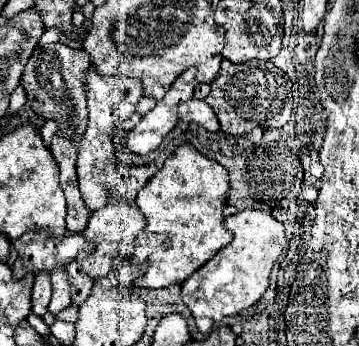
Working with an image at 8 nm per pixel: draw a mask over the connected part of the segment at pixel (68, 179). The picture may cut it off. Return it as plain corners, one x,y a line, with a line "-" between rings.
48,44
48,46
38,46
32,52
32,58
28,60
22,74
22,86
32,110
44,120
58,122
58,130
54,132
50,152
60,168
60,184
68,202
66,230
72,234
80,234
90,218
90,212
82,202
78,190
78,178
76,178
76,154
88,124
86,90
84,90
84,74
88,72
88,66
90,66
90,56
84,54
84,50
76,50
66,44

